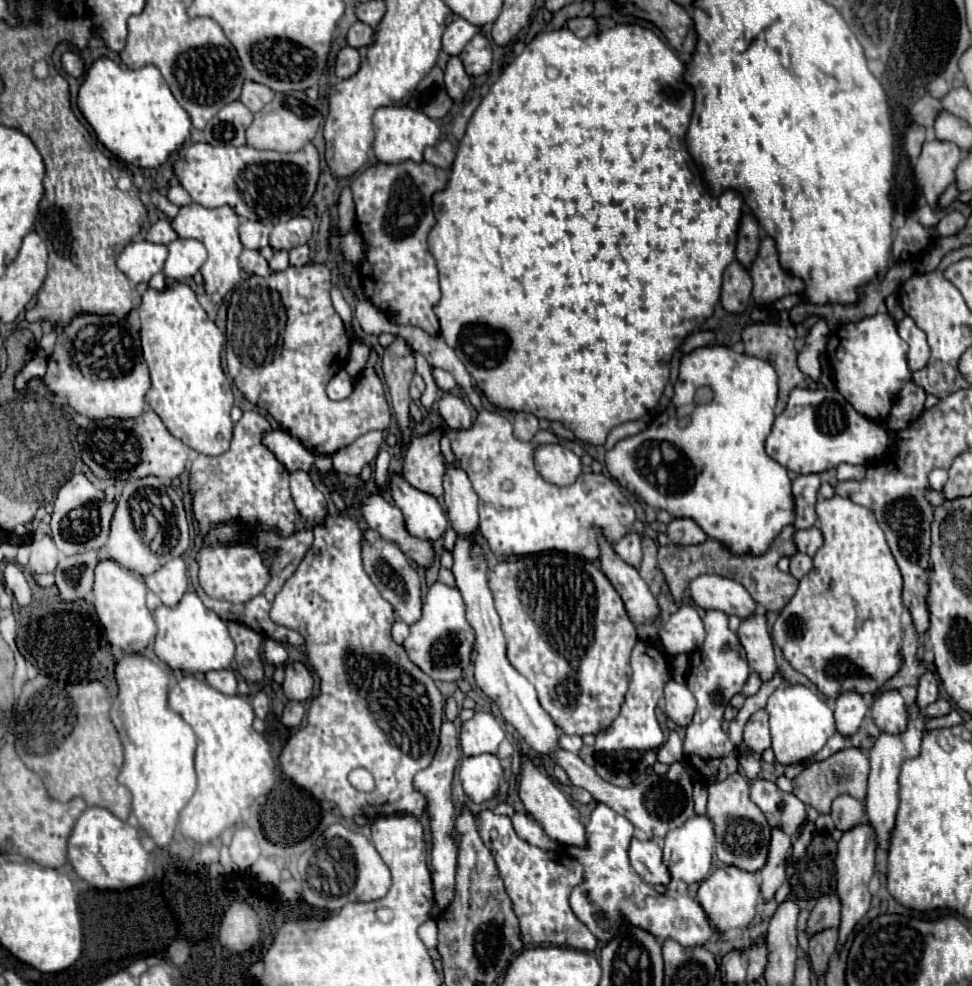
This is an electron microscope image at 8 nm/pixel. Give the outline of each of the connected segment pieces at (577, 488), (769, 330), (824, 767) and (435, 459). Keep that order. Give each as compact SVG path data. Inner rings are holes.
M485 408L477 410L477 418L471 430L461 430L455 434L455 438L451 440L451 450L461 462L463 470L469 474L473 490L479 496L479 530L487 540L491 552L497 556L521 556L543 550L559 550L577 554L581 558L585 556L587 560L595 560L599 556L595 528L601 528L601 532L611 542L617 542L631 530L635 512L627 502L627 498L621 494L619 486L613 480L605 478L603 474L581 474L573 486L565 488L545 482L535 468L535 456L533 456L535 448L545 442L547 442L547 430L539 430L535 440L531 442L517 440L513 436L511 422L503 414L489 412Z
M753 324L753 326L747 326L743 330L743 342L745 342L745 352L749 356L757 356L761 360L767 360L777 376L779 376L779 400L777 400L777 408L775 412L783 412L785 404L787 404L787 396L793 388L815 388L815 382L805 376L799 366L797 366L797 350L795 350L795 326L787 326L787 328L781 328L779 324ZM759 350L765 350L765 354L759 356Z
M845 748L823 762L809 764L799 776L793 778L793 794L807 806L817 808L821 814L829 814L831 802L837 794L851 794L857 800L863 800L867 794L867 774L869 760L859 748Z
M439 434L415 438L405 454L401 476L417 490L435 498L443 494L441 476L445 474L443 456L439 450Z

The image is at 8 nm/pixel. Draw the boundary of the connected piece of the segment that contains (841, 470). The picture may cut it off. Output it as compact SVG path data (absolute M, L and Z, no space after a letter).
M841 464L837 468L837 480L839 482L847 482L847 480L863 480L863 476L867 474L865 466L853 466L853 464Z

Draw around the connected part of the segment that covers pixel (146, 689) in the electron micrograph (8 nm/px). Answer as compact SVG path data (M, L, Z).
M125 654L117 660L115 678L119 694L111 704L111 722L119 732L125 764L119 782L133 794L133 812L157 846L167 846L173 838L177 816L181 808L197 792L195 760L195 732L193 728L167 704L169 674L161 662L153 662L143 654Z

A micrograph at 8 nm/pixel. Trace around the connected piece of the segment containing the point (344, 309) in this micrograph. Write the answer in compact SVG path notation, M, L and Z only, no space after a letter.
M334 285L331 289L331 299L336 312L343 320L346 327L352 324L352 309L342 296L341 291Z

